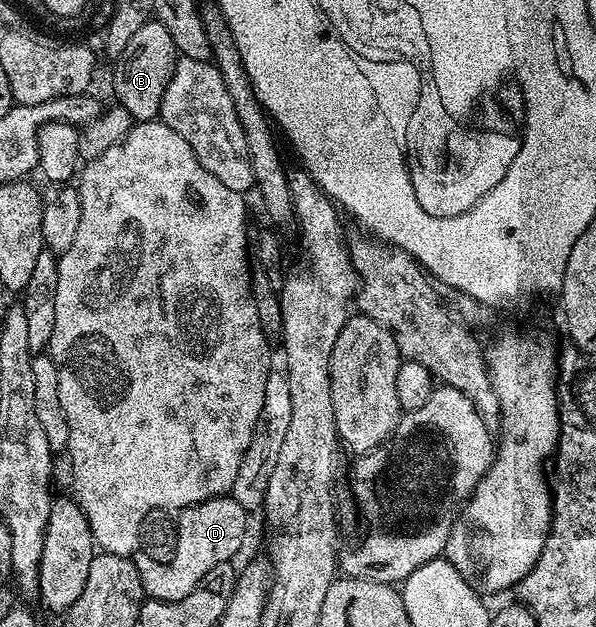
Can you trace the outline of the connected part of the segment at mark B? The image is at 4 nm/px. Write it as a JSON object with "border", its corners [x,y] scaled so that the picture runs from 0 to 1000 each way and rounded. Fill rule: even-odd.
{"border":[[[257,27],[238,46],[230,46],[225,61],[211,70],[211,78],[191,96],[186,108],[191,132],[193,163],[211,175],[221,191],[253,196],[272,174],[272,155],[279,155],[279,136],[292,116],[299,83],[279,40]]]}

